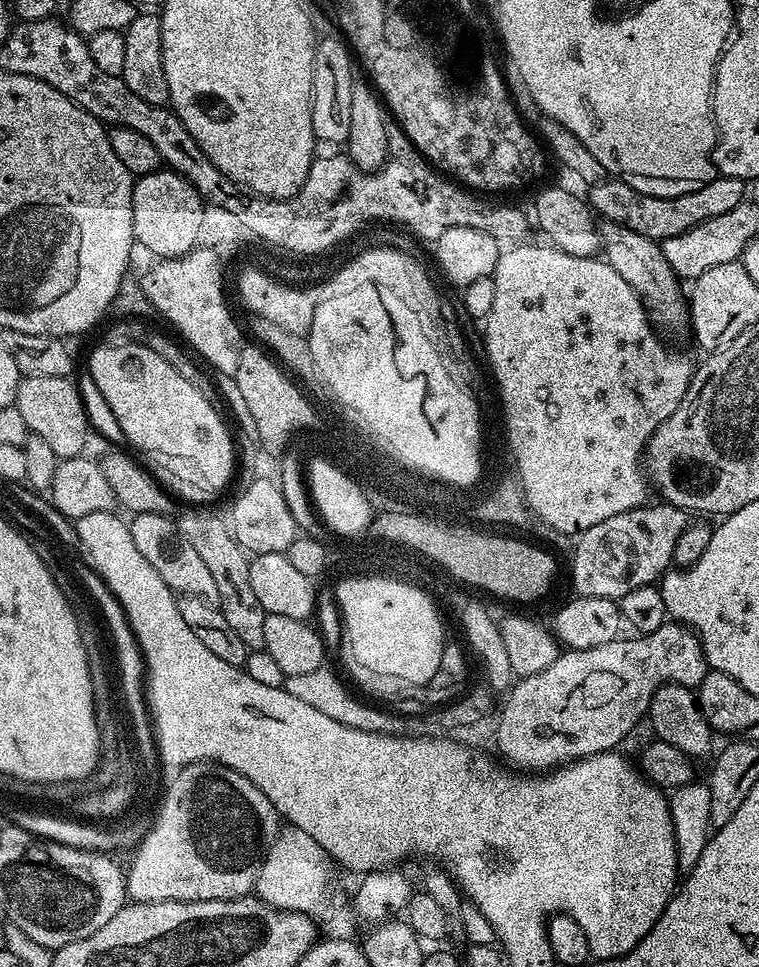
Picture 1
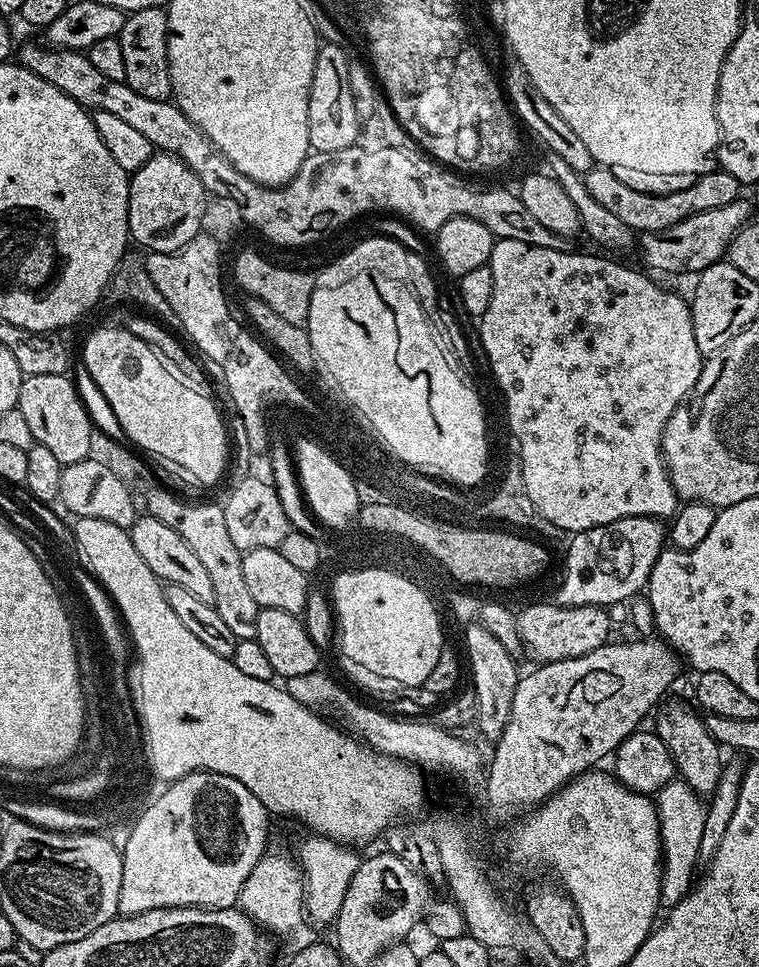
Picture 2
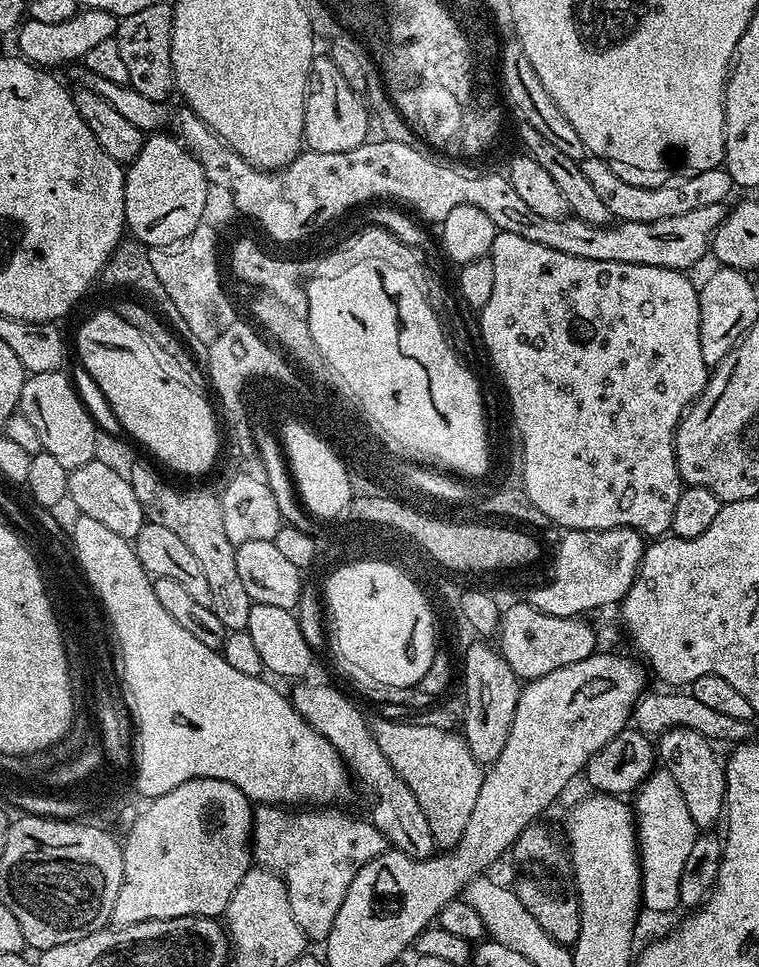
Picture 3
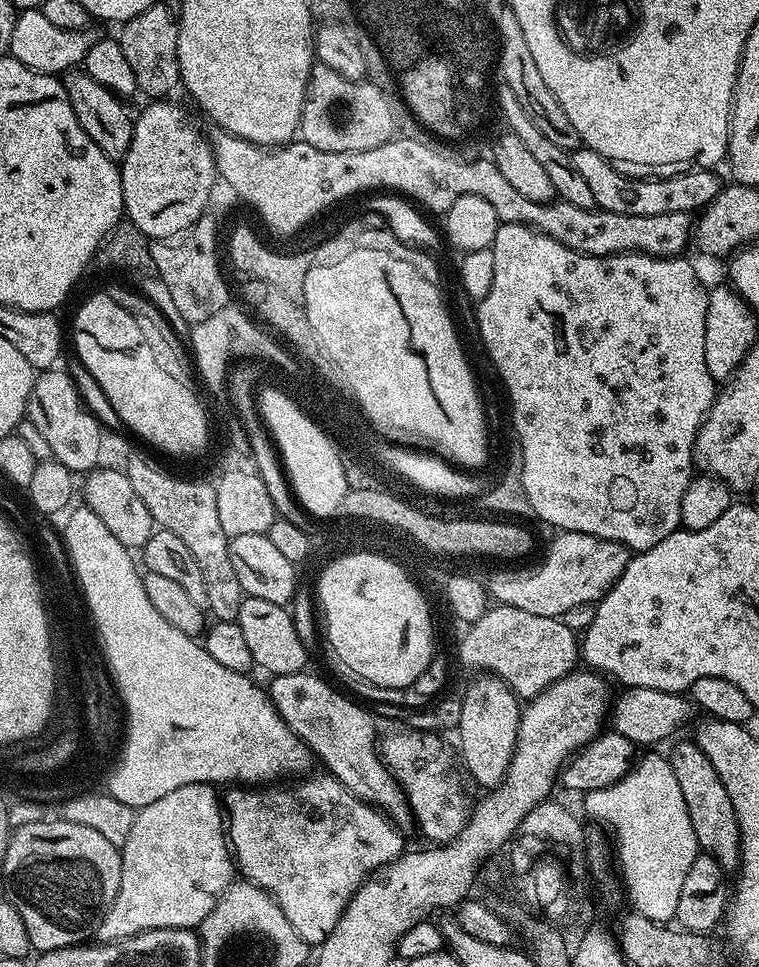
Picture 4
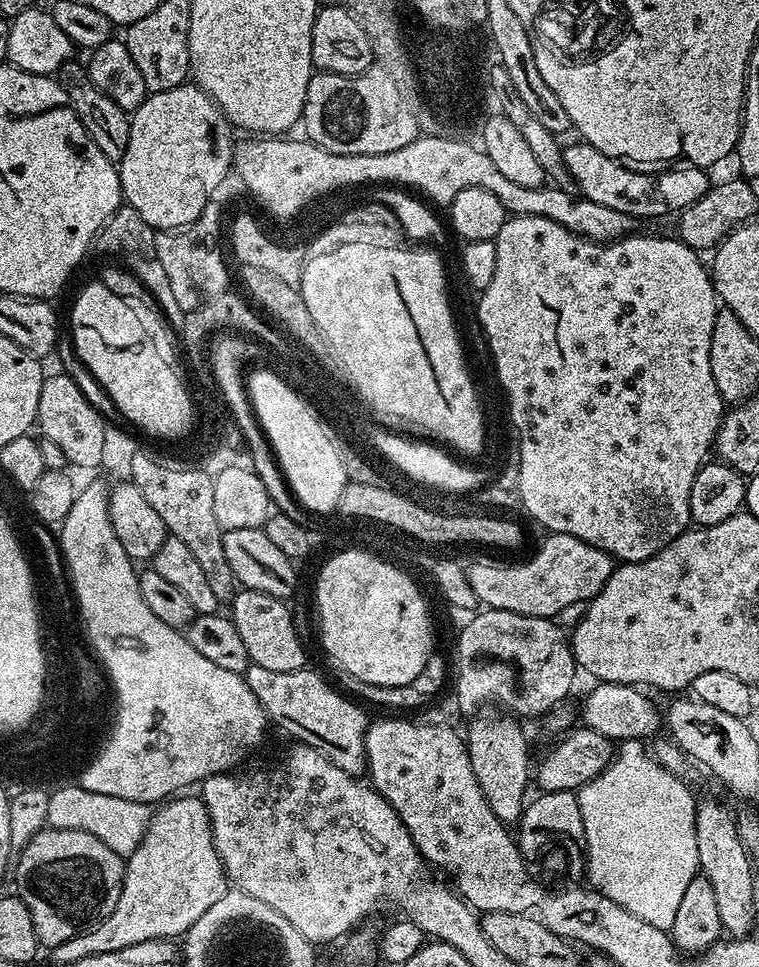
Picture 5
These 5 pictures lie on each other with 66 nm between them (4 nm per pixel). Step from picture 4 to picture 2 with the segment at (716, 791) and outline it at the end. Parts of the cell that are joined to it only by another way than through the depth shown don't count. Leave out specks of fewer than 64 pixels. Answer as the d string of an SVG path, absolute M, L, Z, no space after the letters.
M670 700L655 713L657 716L654 731L660 735L662 742L666 742L666 750L674 758L679 779L688 783L696 791L697 796L711 797L725 765L725 761L720 760L721 745L716 743L708 727L704 725L704 716L691 703L688 705L680 700Z

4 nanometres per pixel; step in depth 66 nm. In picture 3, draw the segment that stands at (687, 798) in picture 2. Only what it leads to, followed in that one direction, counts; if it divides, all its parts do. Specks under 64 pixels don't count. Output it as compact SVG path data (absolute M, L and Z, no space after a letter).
M653 771L640 785L634 799L642 904L647 911L649 908L652 912L668 912L680 904L678 882L682 878L682 866L686 866L686 858L694 847L698 829L694 818L690 818L682 790L678 790L678 782L674 782L668 772Z

